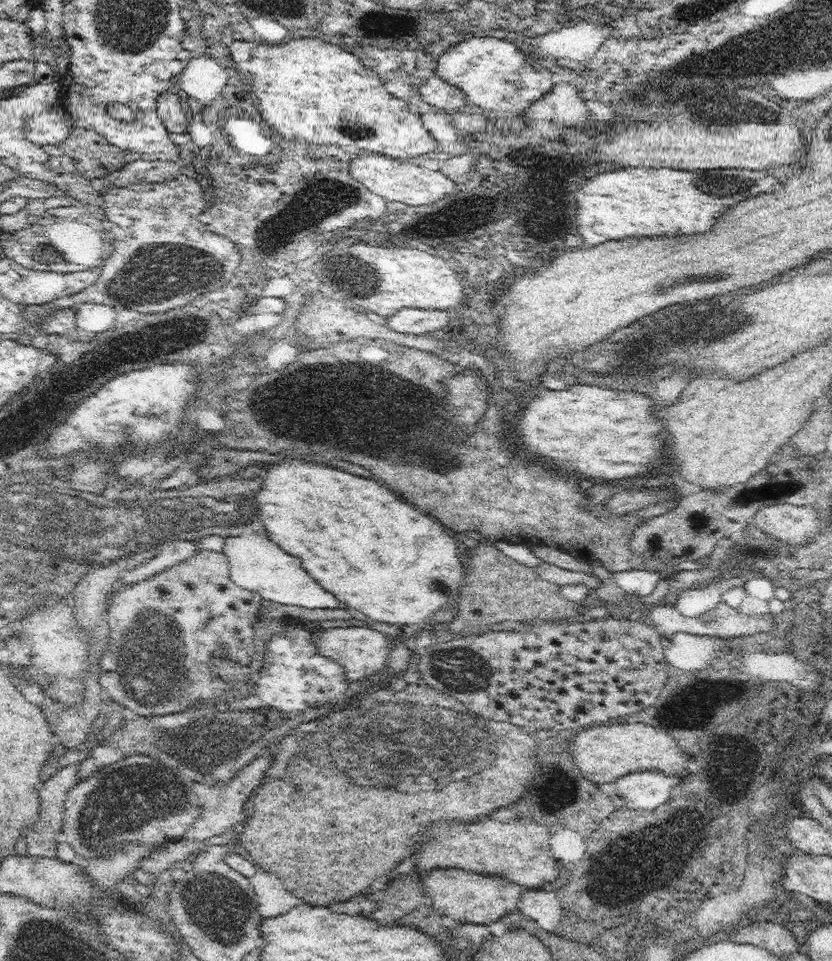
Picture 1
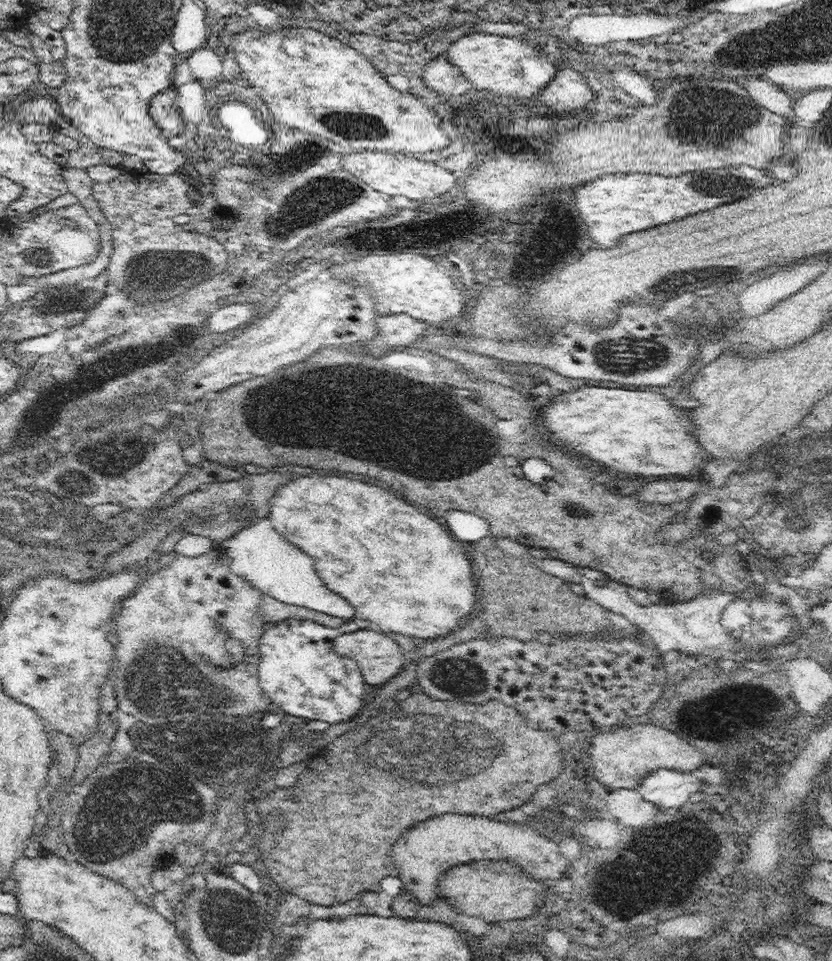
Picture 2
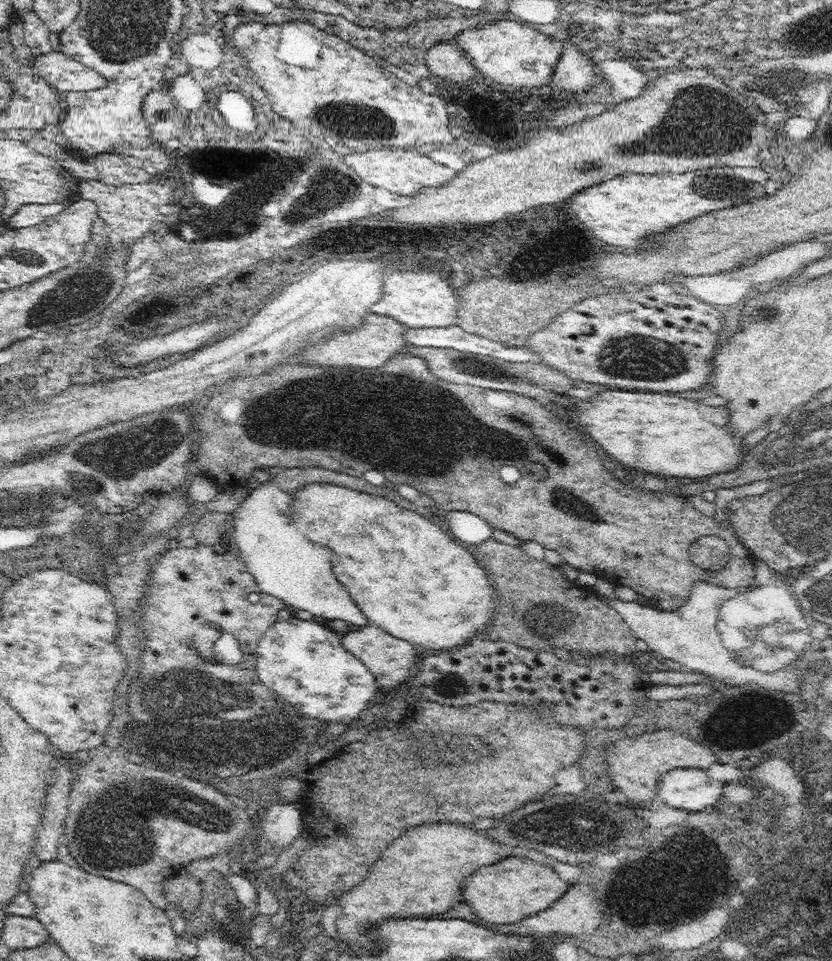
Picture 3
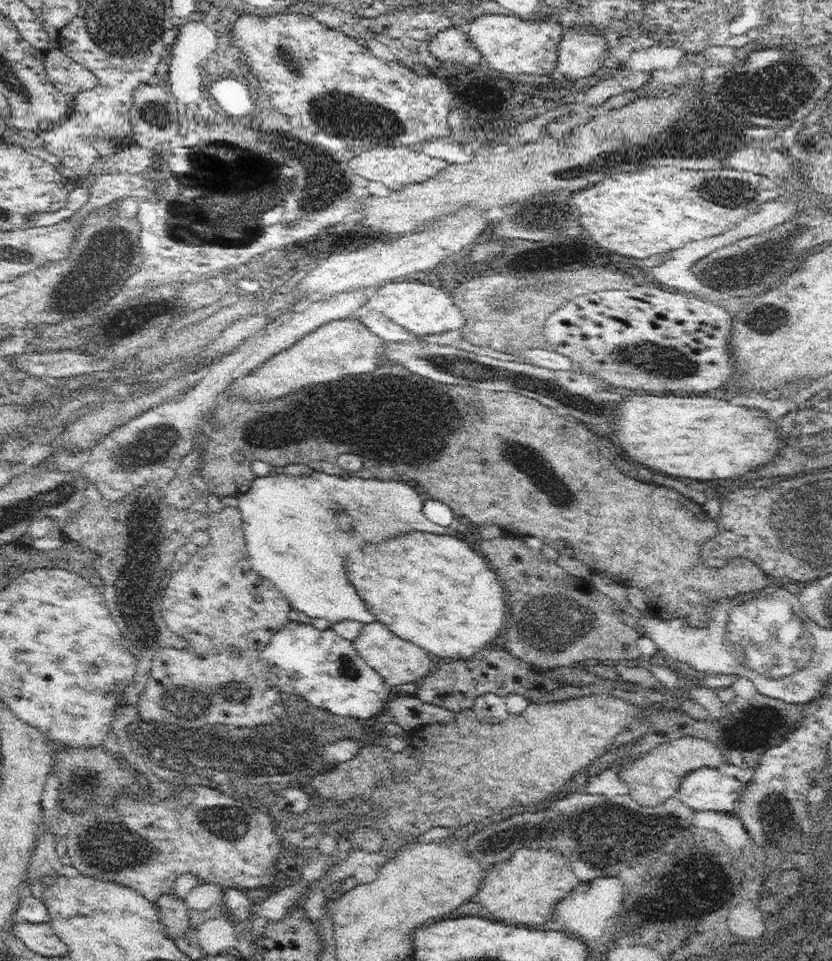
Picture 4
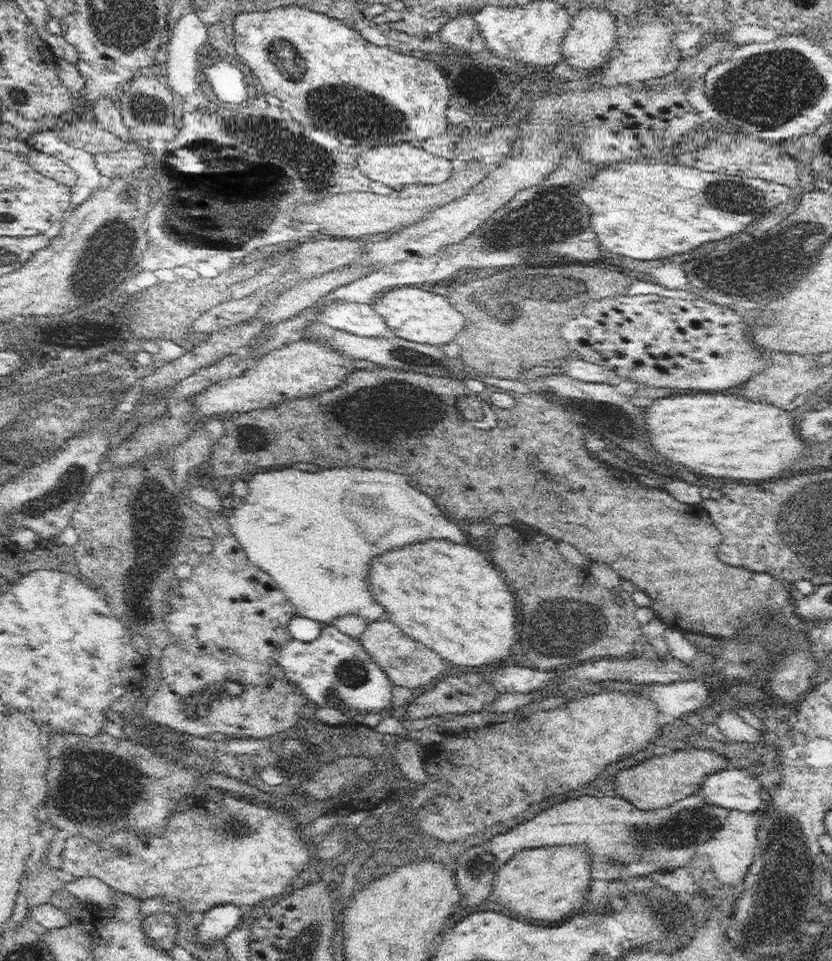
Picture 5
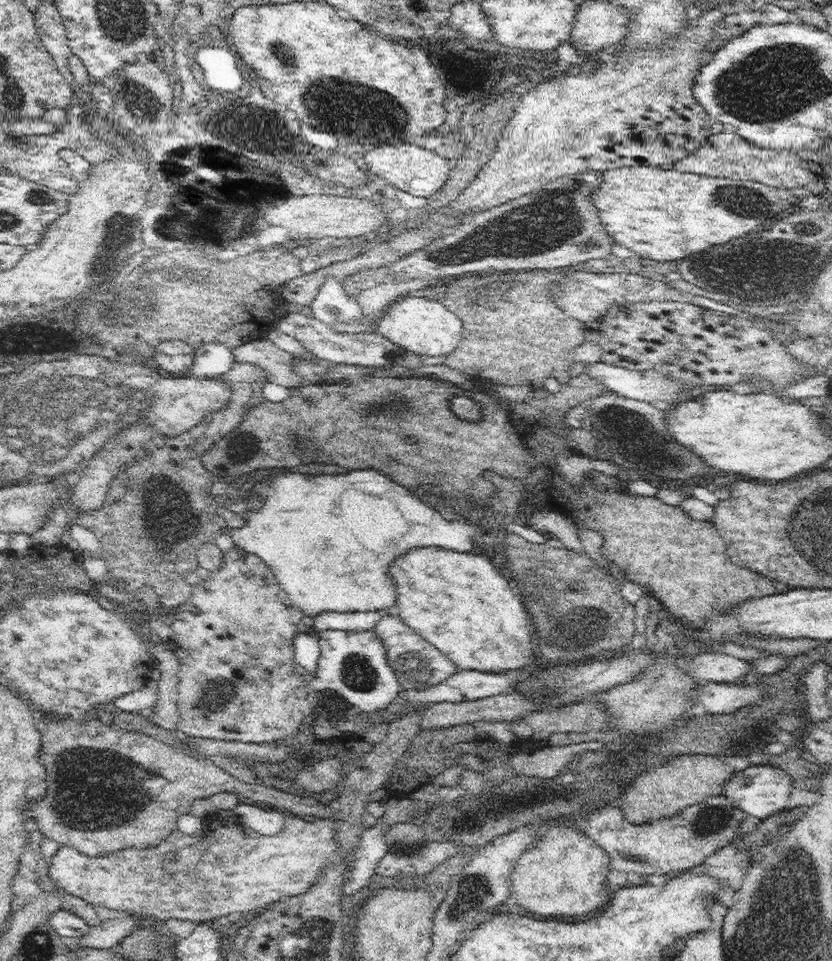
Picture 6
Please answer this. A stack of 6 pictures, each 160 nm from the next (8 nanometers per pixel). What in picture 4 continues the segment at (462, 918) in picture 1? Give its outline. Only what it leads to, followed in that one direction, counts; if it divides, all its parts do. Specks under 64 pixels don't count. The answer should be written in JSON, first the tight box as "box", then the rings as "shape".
{"box":[480,847,582,924],"shape":[[[520,847],[504,864],[495,864],[486,876],[486,884],[480,890],[480,903],[496,920],[508,920],[508,924],[544,924],[555,918],[559,904],[571,894],[582,880],[576,875],[576,866],[563,851],[554,848]]]}

